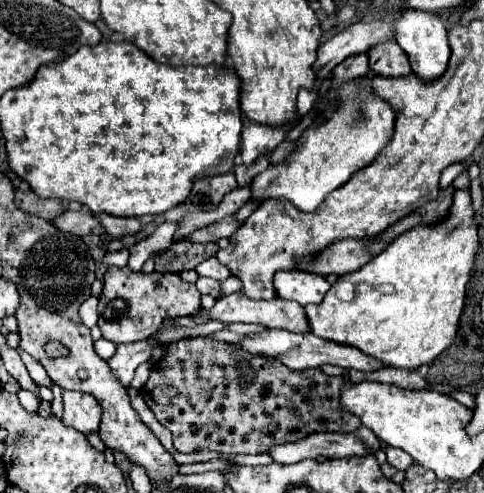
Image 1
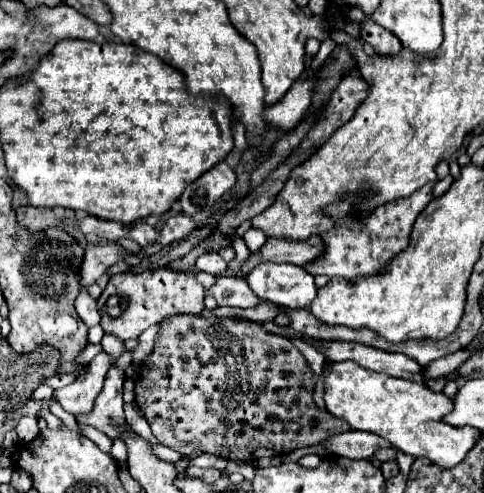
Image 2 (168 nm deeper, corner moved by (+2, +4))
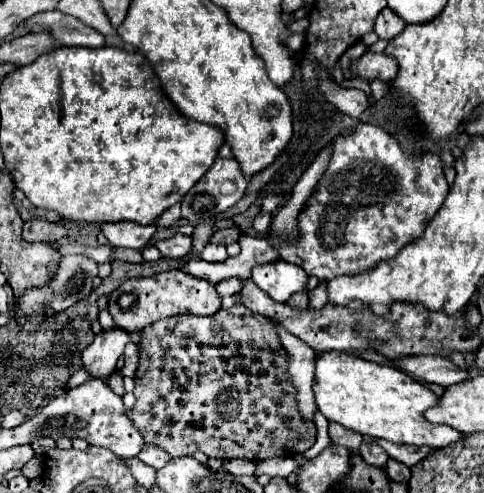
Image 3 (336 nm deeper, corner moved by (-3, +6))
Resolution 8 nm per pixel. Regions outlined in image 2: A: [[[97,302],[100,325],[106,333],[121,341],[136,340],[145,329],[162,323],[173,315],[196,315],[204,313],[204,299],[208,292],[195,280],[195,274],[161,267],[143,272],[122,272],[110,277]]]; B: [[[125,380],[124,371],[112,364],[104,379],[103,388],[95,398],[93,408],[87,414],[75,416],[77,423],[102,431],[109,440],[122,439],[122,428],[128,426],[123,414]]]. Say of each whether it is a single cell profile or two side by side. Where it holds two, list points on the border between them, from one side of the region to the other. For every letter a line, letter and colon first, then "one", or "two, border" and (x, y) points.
A: one
B: one

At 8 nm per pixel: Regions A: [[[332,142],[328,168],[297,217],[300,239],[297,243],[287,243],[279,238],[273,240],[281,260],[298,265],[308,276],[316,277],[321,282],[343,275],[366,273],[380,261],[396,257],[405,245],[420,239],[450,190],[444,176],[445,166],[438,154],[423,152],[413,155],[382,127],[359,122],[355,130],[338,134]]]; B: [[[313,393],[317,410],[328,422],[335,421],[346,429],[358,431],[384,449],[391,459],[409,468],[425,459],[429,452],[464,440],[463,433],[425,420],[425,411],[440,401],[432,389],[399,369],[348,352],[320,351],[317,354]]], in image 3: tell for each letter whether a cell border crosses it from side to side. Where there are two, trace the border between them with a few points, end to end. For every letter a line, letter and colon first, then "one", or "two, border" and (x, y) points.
A: one
B: two, border (368, 439), (373, 437), (375, 439), (390, 440), (416, 446), (425, 445), (432, 450)

